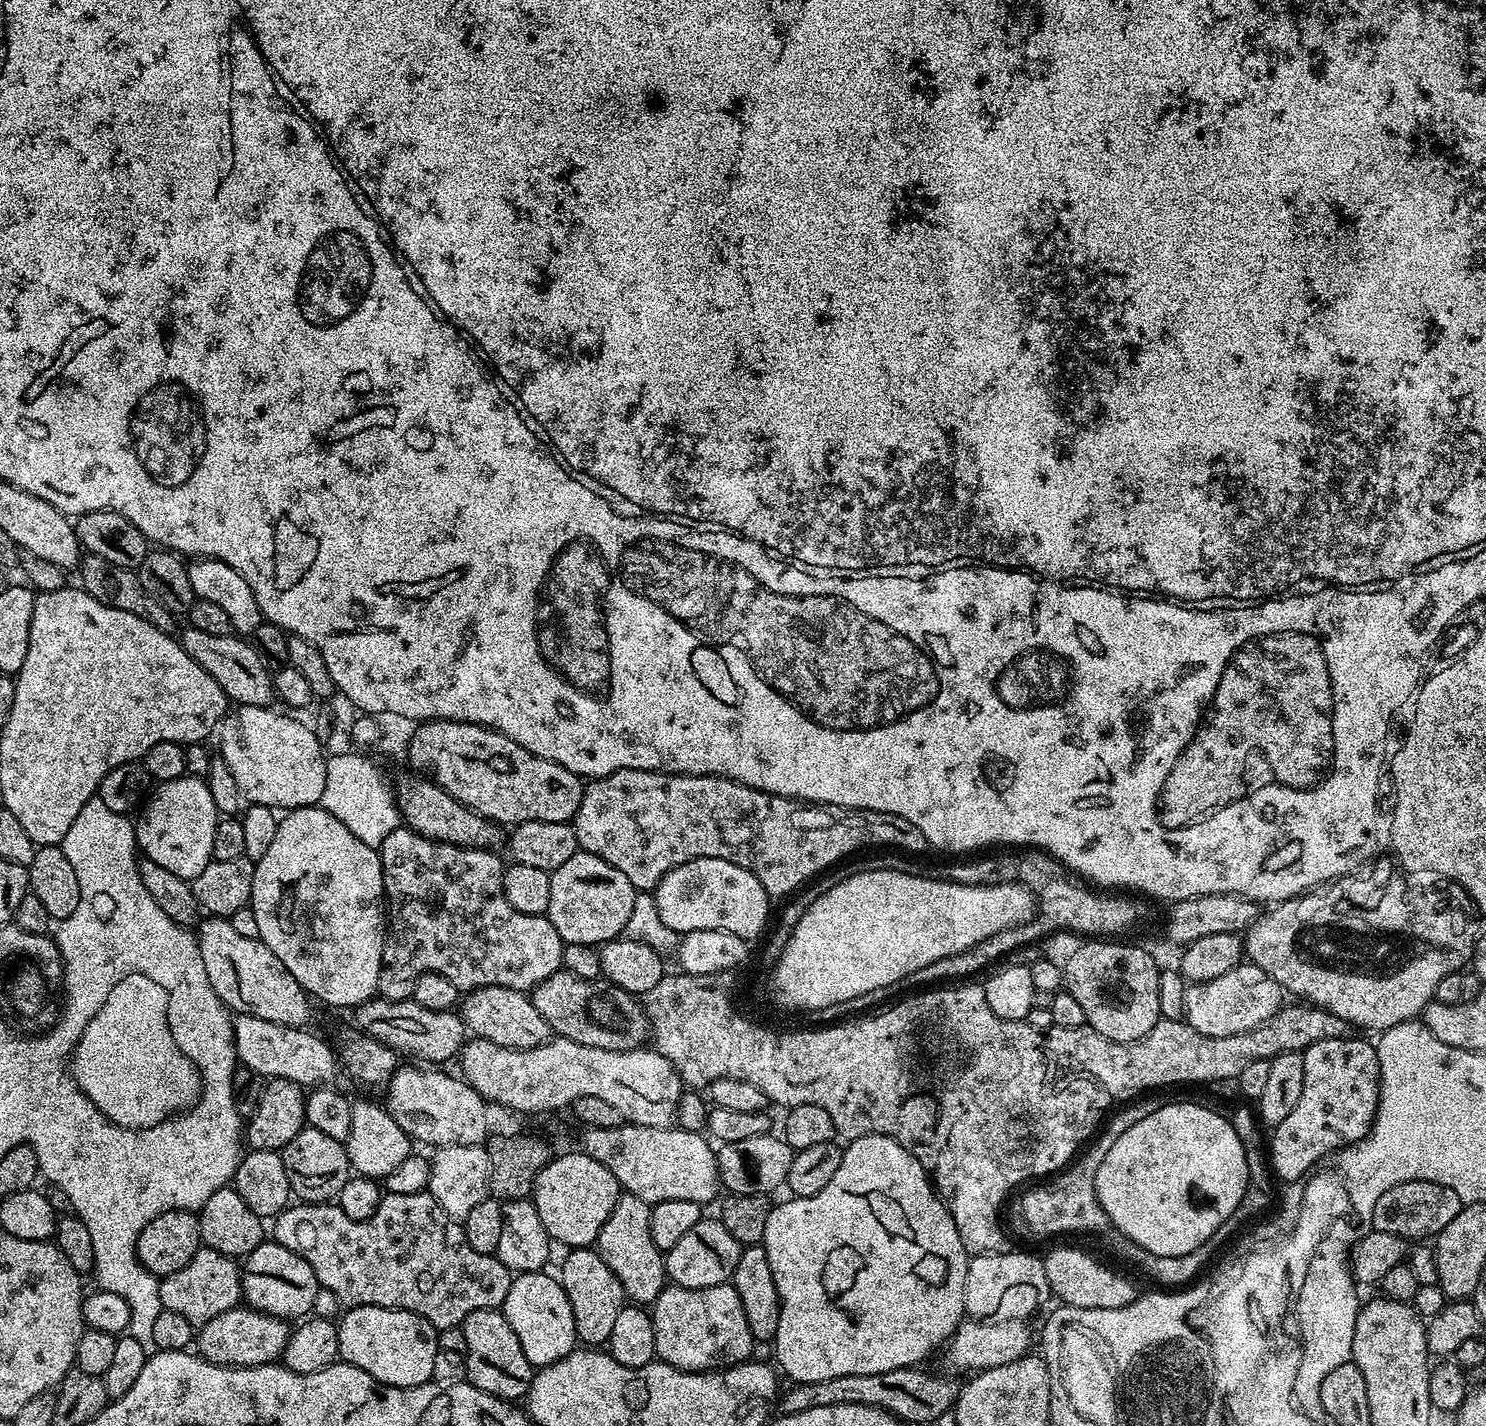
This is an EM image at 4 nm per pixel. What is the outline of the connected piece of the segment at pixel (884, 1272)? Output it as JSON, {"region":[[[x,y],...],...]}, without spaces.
{"region":[[[863,1136],[847,1141],[842,1154],[842,1166],[830,1178],[829,1184],[813,1196],[788,1198],[785,1204],[771,1209],[766,1218],[766,1230],[762,1247],[770,1258],[770,1274],[774,1274],[774,1286],[778,1286],[780,1317],[774,1341],[774,1360],[779,1371],[796,1384],[818,1383],[840,1378],[842,1375],[882,1374],[899,1368],[920,1366],[923,1360],[941,1346],[947,1345],[966,1316],[964,1291],[970,1254],[958,1238],[954,1218],[948,1213],[948,1205],[940,1199],[928,1172],[905,1148],[891,1136]]]}

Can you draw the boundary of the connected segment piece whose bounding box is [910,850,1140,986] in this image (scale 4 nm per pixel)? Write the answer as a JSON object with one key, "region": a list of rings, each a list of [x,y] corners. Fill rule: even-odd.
{"region":[[[1040,850],[1027,851],[1028,854],[1019,855],[1019,869],[1017,869],[1017,881],[1028,887],[1035,895],[1038,895],[1038,915],[1035,915],[1031,920],[1018,927],[1007,928],[1005,931],[1000,931],[998,934],[992,935],[988,939],[984,939],[981,943],[976,944],[972,948],[968,948],[964,952],[960,952],[957,956],[948,956],[944,960],[936,960],[930,966],[926,966],[922,970],[918,970],[910,978],[911,983],[920,985],[916,986],[932,986],[937,982],[944,982],[947,976],[960,976],[956,978],[968,978],[968,976],[996,958],[1005,957],[1013,950],[1021,949],[1026,946],[1026,943],[1034,941],[1040,937],[1043,932],[1048,934],[1054,931],[1057,927],[1069,928],[1070,931],[1084,935],[1084,938],[1120,938],[1123,932],[1128,932],[1140,920],[1140,904],[1136,900],[1123,900],[1123,895],[1120,894],[1104,894],[1108,896],[1095,896],[1092,892],[1087,892],[1084,888],[1079,888],[1078,885],[1072,884],[1073,877],[1065,866],[1060,863],[1055,857]]]}

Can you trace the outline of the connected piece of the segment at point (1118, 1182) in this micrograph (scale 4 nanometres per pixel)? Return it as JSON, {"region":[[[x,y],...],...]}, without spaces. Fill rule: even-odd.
{"region":[[[1164,1104],[1153,1112],[1148,1112],[1144,1117],[1133,1119],[1130,1130],[1123,1132],[1120,1137],[1106,1150],[1102,1158],[1102,1166],[1096,1171],[1096,1197],[1102,1206],[1102,1210],[1108,1215],[1109,1225],[1120,1231],[1119,1235],[1126,1240],[1132,1240],[1142,1250],[1150,1250],[1150,1254],[1184,1255],[1190,1254],[1195,1247],[1209,1243],[1212,1235],[1229,1219],[1235,1217],[1238,1206],[1246,1194],[1248,1185],[1248,1163],[1246,1162],[1246,1150],[1242,1150],[1242,1142],[1234,1130],[1231,1119],[1227,1115],[1215,1112],[1212,1108],[1203,1108],[1200,1104]]]}

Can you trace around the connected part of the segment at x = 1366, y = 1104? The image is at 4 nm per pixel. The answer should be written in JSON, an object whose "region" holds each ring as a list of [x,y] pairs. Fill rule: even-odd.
{"region":[[[1359,1038],[1314,1042],[1302,1055],[1302,1094],[1294,1110],[1270,1132],[1270,1168],[1280,1182],[1300,1180],[1324,1157],[1368,1135],[1380,1105],[1380,1063],[1375,1043],[1367,1044]]]}

